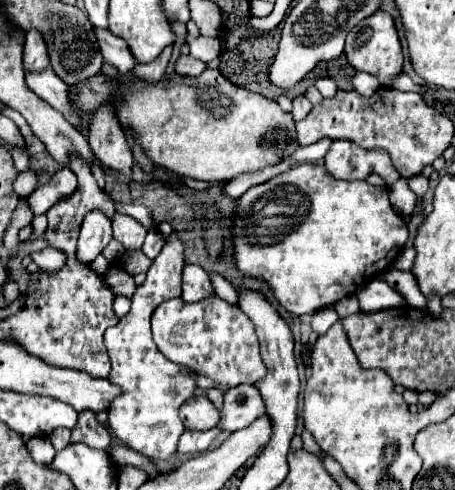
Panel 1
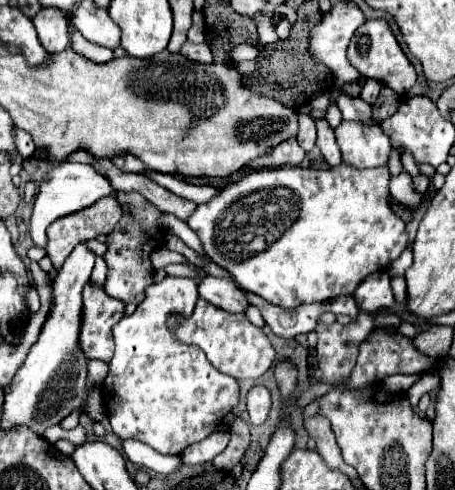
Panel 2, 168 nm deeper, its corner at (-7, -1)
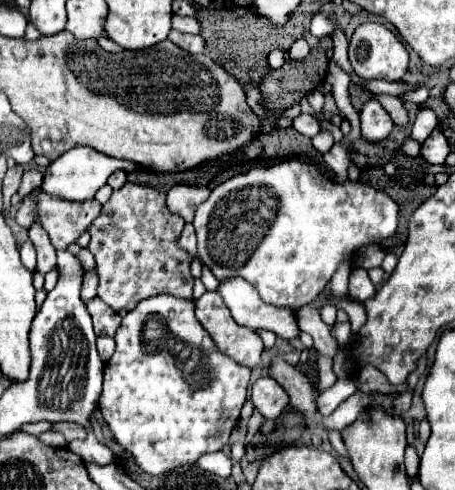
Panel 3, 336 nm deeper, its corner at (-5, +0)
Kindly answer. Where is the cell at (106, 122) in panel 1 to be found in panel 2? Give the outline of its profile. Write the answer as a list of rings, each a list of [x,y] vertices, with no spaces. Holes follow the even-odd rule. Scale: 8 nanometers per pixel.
[[[131,153],[113,157],[113,163],[115,163],[115,167],[119,167],[121,171],[131,171],[131,173],[143,173],[143,169],[145,169],[145,165],[141,163],[141,159],[135,157],[135,155],[131,155]]]

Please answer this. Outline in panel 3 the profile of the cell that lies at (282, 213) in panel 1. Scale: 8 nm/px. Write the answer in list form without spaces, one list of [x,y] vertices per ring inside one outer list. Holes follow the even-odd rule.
[[[293,160],[293,162],[275,164],[275,166],[269,166],[269,168],[251,168],[245,174],[239,174],[239,176],[233,176],[233,178],[225,180],[223,184],[219,184],[211,192],[211,196],[201,206],[197,206],[193,226],[197,230],[197,252],[199,252],[199,260],[215,274],[215,278],[219,282],[241,276],[241,278],[245,278],[249,284],[253,284],[259,290],[261,298],[267,304],[287,306],[287,308],[301,308],[301,306],[309,304],[329,284],[333,272],[337,270],[337,266],[343,260],[345,262],[351,262],[353,260],[353,254],[357,252],[357,248],[361,248],[365,244],[379,244],[383,238],[389,238],[389,236],[395,234],[395,230],[397,230],[397,204],[385,192],[379,192],[379,190],[375,190],[375,188],[371,188],[367,184],[351,182],[351,180],[345,182],[345,184],[337,184],[333,180],[327,180],[315,168],[309,168],[309,164]]]

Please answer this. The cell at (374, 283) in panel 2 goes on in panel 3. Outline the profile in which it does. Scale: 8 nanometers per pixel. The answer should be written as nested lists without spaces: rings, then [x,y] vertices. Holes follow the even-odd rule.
[[[353,268],[351,276],[349,276],[349,298],[351,300],[359,300],[365,302],[367,298],[371,298],[377,292],[375,284],[369,280],[367,270],[361,268]]]

